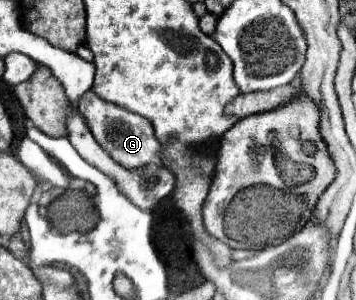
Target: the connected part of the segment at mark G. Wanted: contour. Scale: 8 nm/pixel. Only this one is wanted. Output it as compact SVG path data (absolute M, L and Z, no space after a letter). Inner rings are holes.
M93 90L85 92L79 102L77 102L77 110L83 116L87 128L91 130L91 134L95 136L95 140L103 146L103 150L121 166L125 168L137 168L137 166L147 166L147 164L161 164L157 150L159 150L159 140L153 134L153 126L147 118L123 110L117 104L111 104L103 98L99 98Z

